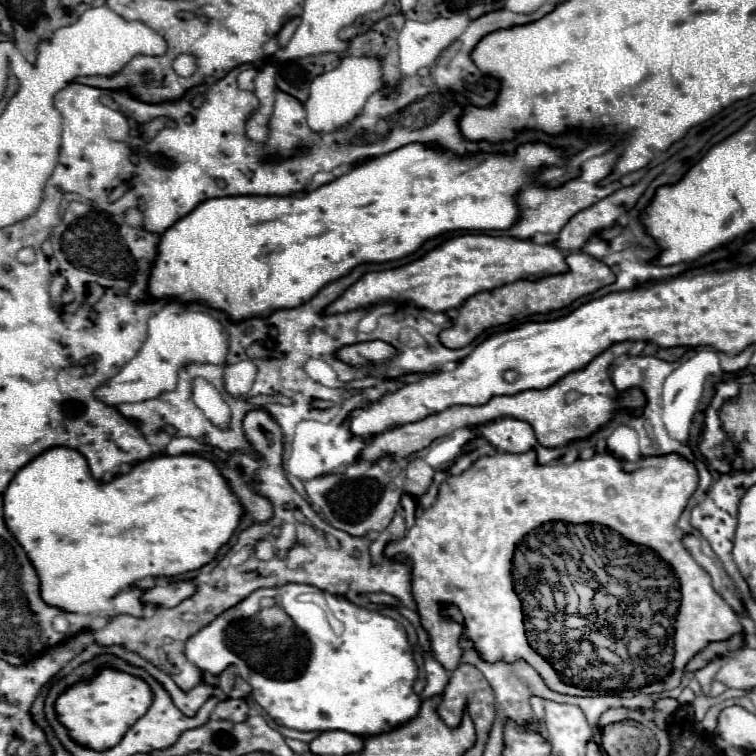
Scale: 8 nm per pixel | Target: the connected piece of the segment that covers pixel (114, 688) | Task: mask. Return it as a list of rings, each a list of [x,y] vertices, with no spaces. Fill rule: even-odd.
[[[105,666],[93,678],[79,680],[59,694],[55,700],[55,714],[59,724],[67,728],[69,736],[79,746],[103,752],[121,742],[123,734],[149,710],[151,702],[153,692],[145,680]]]

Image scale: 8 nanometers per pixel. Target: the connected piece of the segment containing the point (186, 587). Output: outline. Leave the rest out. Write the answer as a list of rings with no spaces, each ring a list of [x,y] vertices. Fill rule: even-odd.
[[[189,580],[183,582],[171,582],[167,586],[153,586],[149,590],[143,592],[141,602],[143,604],[155,604],[155,606],[165,606],[165,608],[173,608],[179,602],[183,602],[185,598],[189,598],[195,592],[195,584]]]

